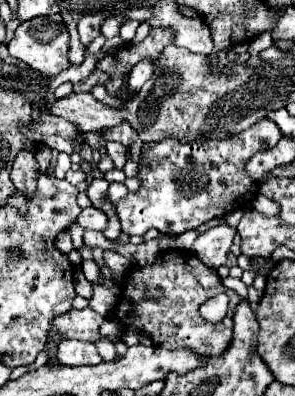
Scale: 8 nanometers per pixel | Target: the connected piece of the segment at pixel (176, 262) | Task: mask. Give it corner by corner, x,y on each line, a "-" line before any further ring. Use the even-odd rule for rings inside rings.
169,250
157,254
151,266
133,266
133,270
129,270
123,284
123,294
117,304
117,320
127,328
135,328
147,334
159,348
173,350
187,346
203,356
219,356
225,350
225,344
229,344
229,336
233,334
231,314
237,306
237,300
241,298
221,284
217,270
205,266
191,252
179,250
177,254
-
219,292
229,296
229,310
225,322
209,324
199,316
197,308
201,302
217,296

